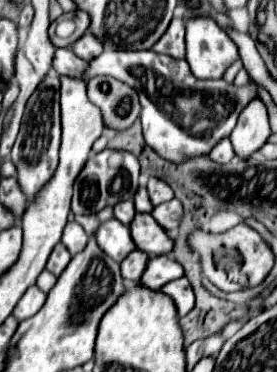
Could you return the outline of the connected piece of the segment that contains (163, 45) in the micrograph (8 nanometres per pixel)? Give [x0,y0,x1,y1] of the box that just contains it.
[152,17,184,59]

